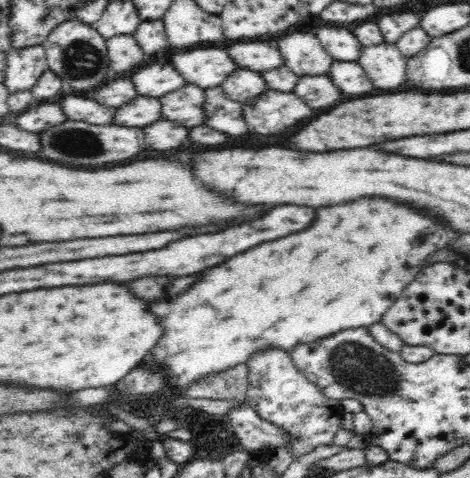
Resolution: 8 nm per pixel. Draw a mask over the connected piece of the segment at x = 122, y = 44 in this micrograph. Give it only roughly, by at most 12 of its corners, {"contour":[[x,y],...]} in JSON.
{"contour":[[133,35],[106,41],[112,72],[138,68],[146,54]]}

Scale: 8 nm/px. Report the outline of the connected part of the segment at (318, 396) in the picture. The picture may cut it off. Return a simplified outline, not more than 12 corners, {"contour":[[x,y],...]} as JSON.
{"contour":[[290,352],[248,360],[247,400],[293,460],[334,445],[341,406]]}

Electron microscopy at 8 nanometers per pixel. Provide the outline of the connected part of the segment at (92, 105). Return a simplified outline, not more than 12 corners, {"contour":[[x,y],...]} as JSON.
{"contour":[[88,96],[56,100],[70,120],[112,124],[113,108]]}

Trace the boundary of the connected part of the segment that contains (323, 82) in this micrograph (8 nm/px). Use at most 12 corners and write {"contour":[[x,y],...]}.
{"contour":[[302,76],[294,94],[328,108],[342,92],[328,76]]}

